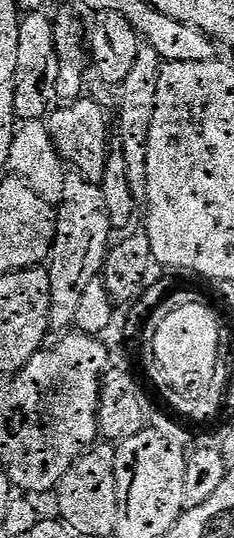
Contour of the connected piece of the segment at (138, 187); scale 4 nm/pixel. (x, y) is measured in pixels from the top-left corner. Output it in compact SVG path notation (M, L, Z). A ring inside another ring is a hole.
M141 43L137 50L136 61L129 76L120 84L120 90L126 94L120 100L120 112L116 114L116 130L122 133L120 148L124 152L124 160L128 168L128 180L135 195L142 196L146 192L146 161L148 160L148 132L152 128L156 88L159 84L161 58L154 46Z

